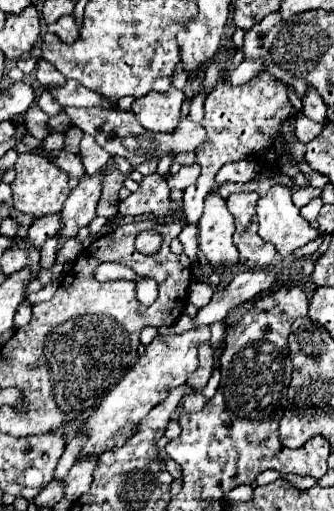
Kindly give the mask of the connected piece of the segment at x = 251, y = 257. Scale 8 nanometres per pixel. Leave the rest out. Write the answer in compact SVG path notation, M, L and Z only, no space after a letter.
M234 193L226 199L230 213L236 219L236 247L240 251L240 263L248 269L262 269L272 265L276 249L258 237L258 219L256 219L256 203L258 193Z

